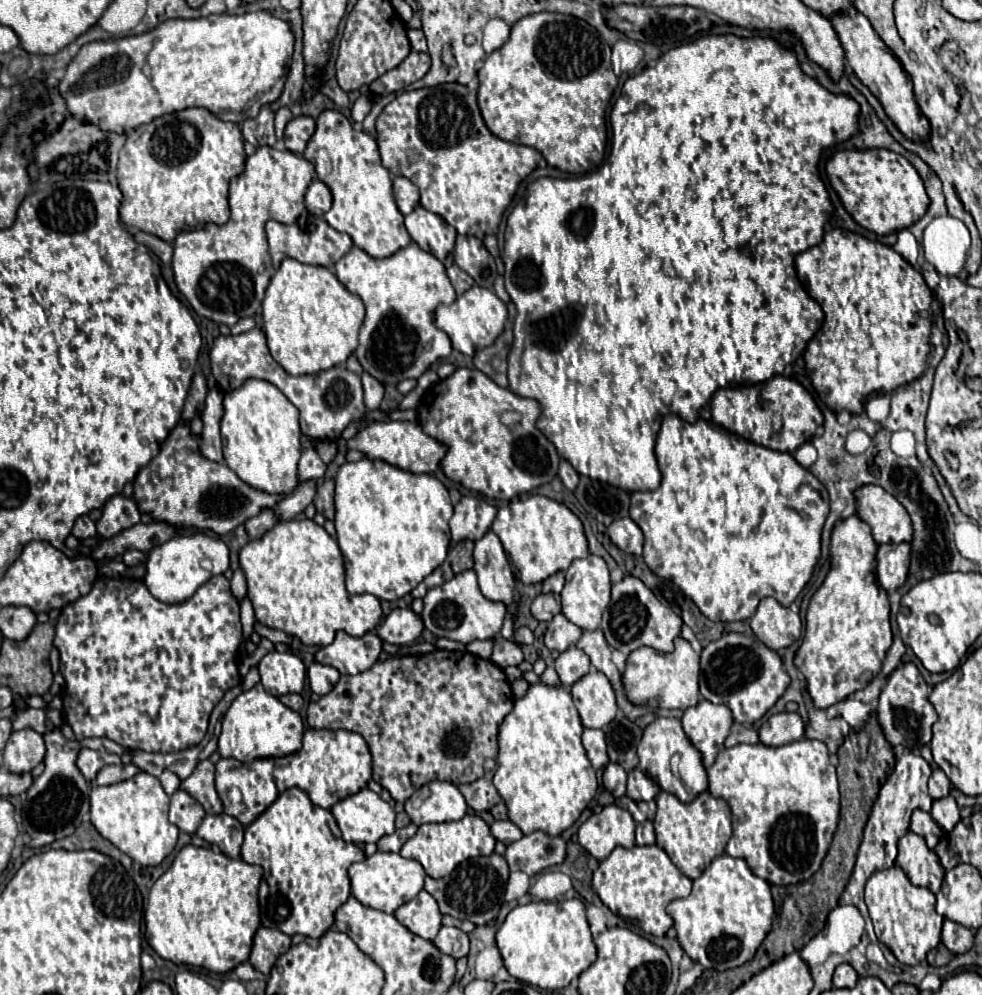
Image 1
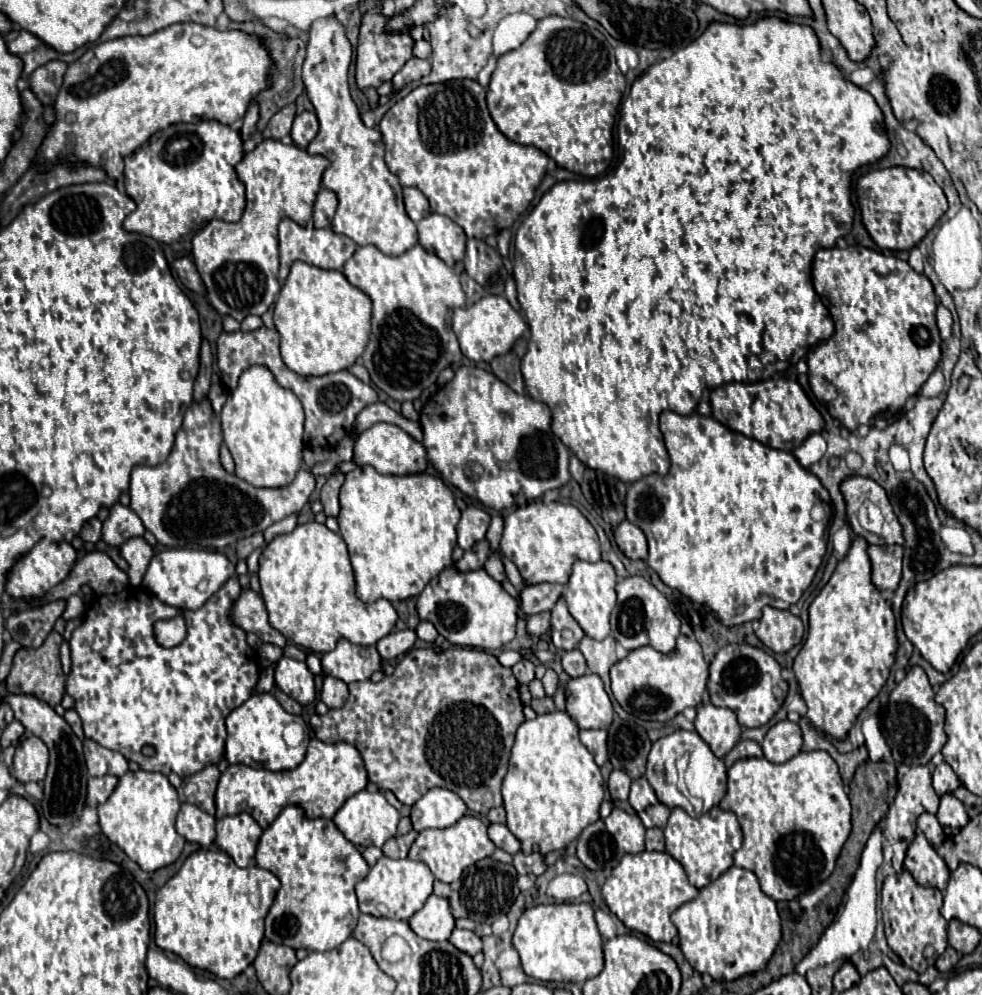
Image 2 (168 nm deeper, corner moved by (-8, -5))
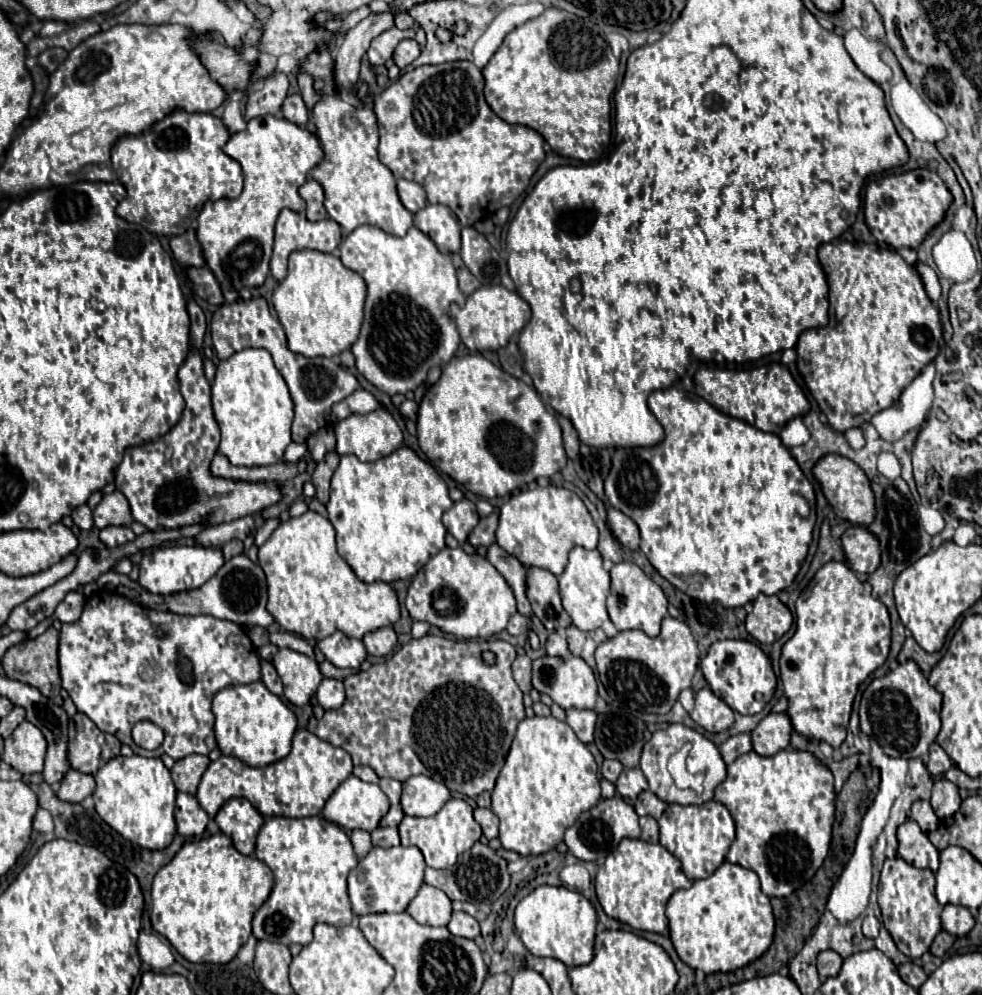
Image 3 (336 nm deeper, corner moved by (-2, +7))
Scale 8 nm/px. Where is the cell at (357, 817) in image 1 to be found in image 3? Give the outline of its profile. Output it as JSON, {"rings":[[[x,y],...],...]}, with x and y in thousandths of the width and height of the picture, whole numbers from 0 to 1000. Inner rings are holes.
{"rings":[[[355,780],[329,812],[329,820],[351,834],[382,834],[396,814],[396,802],[384,788]]]}

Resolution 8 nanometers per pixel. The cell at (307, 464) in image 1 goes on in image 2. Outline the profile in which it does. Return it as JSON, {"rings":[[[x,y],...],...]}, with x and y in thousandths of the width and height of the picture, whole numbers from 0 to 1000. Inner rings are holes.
{"rings":[[[213,400],[195,404],[172,460],[160,468],[137,468],[133,474],[133,513],[162,547],[170,551],[227,551],[304,515],[321,490],[321,478],[307,470],[292,490],[260,490],[231,476],[223,462],[225,426]]]}

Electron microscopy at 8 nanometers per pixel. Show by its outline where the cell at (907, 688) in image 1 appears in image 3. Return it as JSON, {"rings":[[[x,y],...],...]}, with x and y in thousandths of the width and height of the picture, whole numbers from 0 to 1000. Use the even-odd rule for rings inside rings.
{"rings":[[[930,663],[915,667],[899,681],[891,681],[877,702],[877,734],[893,744],[903,760],[909,762],[936,762],[942,760],[946,748],[952,746],[958,724],[958,697],[946,689]]]}

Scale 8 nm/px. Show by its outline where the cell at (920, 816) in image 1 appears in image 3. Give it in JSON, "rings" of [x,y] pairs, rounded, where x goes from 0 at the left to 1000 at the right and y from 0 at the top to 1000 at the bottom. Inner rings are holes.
{"rings":[[[934,804],[930,808],[928,822],[938,830],[940,836],[950,836],[954,832],[954,826],[956,826],[956,822],[952,820],[952,816],[944,804]]]}

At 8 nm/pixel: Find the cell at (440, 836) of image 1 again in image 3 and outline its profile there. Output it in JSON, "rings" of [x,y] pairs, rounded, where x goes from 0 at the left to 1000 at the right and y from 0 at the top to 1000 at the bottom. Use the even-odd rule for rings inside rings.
{"rings":[[[459,802],[447,818],[439,822],[421,822],[412,820],[410,826],[406,828],[406,838],[408,838],[408,850],[425,850],[429,858],[433,860],[435,870],[439,872],[459,872],[467,858],[478,854],[488,842],[490,842],[490,830],[482,822],[482,812],[467,802]]]}

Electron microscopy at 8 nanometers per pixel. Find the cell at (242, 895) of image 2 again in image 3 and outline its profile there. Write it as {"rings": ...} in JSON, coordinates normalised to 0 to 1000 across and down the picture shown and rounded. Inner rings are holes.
{"rings":[[[221,836],[213,842],[188,846],[178,862],[168,868],[156,882],[154,890],[154,931],[166,939],[178,955],[192,967],[203,969],[231,969],[239,963],[243,953],[256,941],[256,923],[262,913],[272,905],[278,892],[276,872],[260,860],[247,860],[237,852],[237,846]]]}

